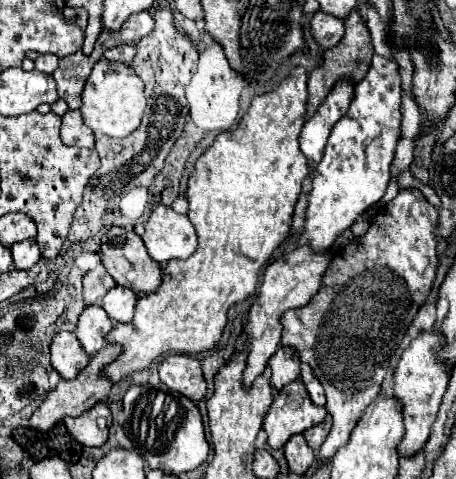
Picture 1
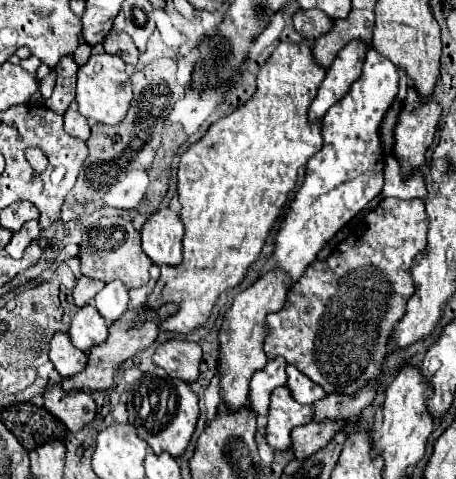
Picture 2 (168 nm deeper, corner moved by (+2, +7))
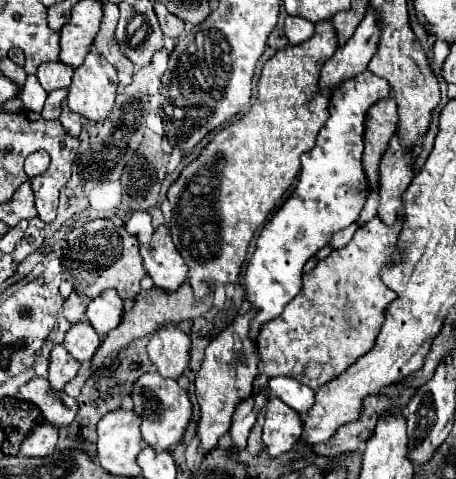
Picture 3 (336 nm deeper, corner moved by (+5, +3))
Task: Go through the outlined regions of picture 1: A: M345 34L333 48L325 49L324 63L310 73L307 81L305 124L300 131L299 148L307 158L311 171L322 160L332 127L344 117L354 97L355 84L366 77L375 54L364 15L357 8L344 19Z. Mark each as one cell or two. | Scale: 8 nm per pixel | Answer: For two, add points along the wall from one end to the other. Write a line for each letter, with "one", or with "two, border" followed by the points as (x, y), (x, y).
A: two, border (354, 85), (346, 79), (341, 80), (323, 99), (315, 112), (305, 121)

